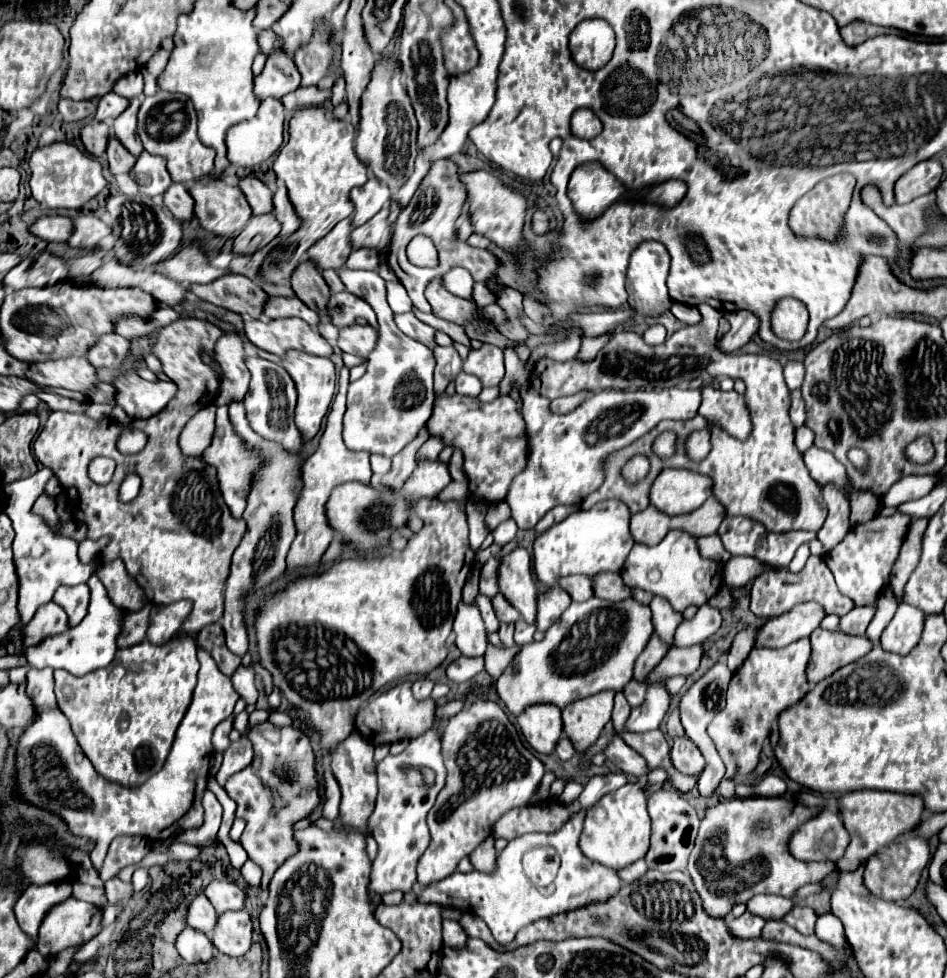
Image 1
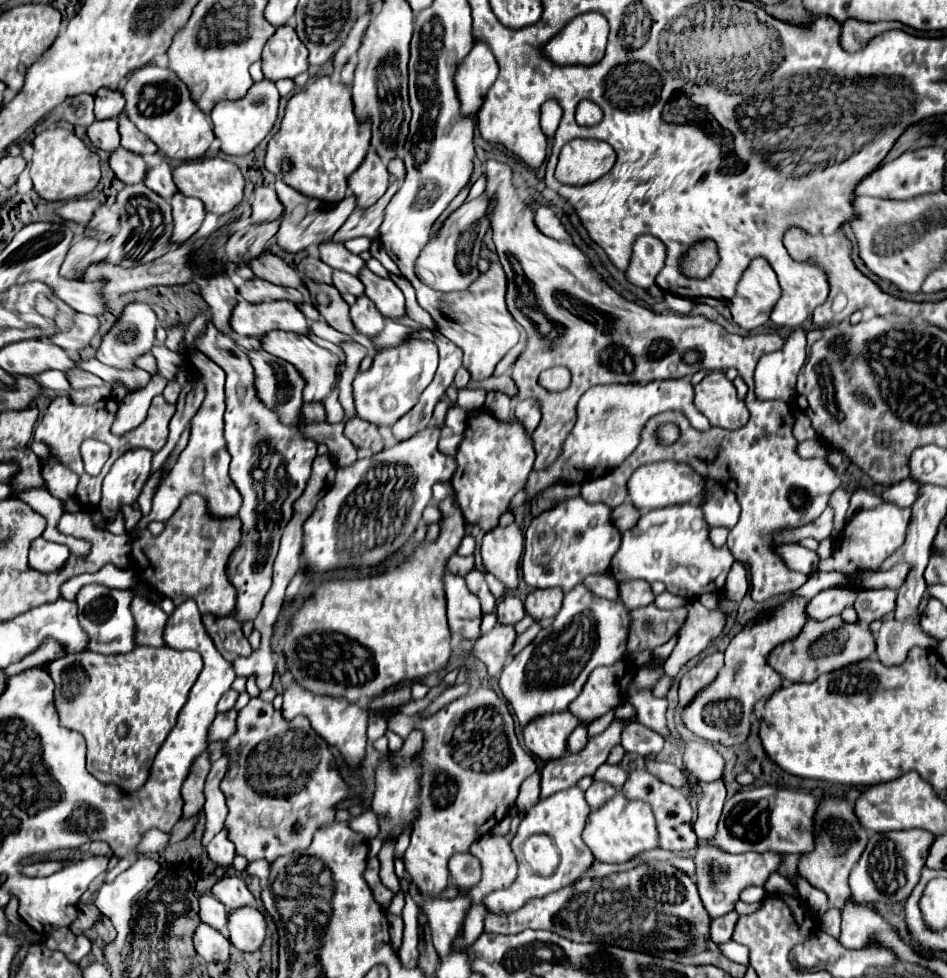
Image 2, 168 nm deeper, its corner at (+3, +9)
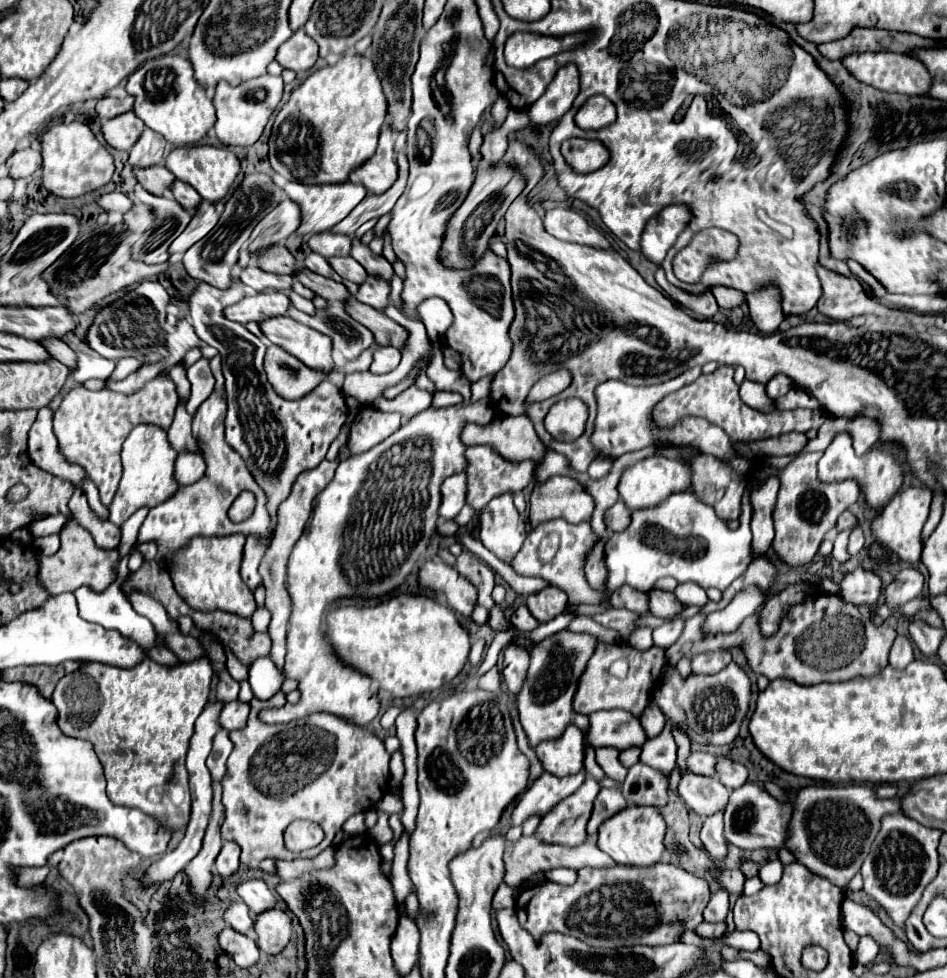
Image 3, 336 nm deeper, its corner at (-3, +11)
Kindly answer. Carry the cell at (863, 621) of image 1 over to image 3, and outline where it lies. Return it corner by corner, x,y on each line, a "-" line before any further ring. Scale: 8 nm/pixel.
903,569
897,579
885,587
883,595
887,599
887,605
889,607
895,607
895,605
903,605
915,597
921,595
923,591
923,583
925,583
925,577
919,569

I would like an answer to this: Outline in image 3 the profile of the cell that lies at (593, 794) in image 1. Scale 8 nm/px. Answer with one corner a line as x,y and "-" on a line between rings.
601,789
601,793
595,799
591,819
587,823
587,841
595,841
599,825
609,817
613,817
613,813
619,813
619,809
625,809
625,807
627,807
627,801
623,801
621,789

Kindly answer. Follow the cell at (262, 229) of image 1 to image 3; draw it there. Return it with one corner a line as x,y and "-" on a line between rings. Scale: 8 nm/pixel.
275,245
275,247
261,251
257,265
263,271
283,273
283,275
295,275
301,271
301,267
297,267
295,257
289,253
289,249
285,245

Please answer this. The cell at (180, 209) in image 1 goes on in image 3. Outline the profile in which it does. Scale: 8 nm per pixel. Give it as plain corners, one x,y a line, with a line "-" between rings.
203,201
203,203
197,207
197,211
195,211
191,223
187,225
185,233
181,233
181,235
171,243
169,251
171,251
171,253
185,253
191,245
195,245
197,241
201,241
201,239
217,225
217,221
219,221
219,213
215,211
213,203

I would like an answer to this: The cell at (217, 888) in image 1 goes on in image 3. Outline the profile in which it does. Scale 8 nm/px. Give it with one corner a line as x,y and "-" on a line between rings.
251,879
251,881
239,883
237,893
247,903
247,907
251,909
253,915
263,913
267,909
273,909
279,903
279,895
275,891
271,891
265,885
265,881
259,881
259,879

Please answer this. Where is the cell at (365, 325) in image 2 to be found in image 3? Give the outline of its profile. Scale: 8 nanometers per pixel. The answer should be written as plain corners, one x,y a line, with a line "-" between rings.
367,275
363,285
359,285
359,291
357,291
355,297
361,303
367,303
367,305
383,311
389,305
389,291
391,291
389,281
383,281
381,277

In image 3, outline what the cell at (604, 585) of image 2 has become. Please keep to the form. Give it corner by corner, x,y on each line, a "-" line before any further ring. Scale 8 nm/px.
625,585
611,593
611,607
625,607
637,615
647,615
649,613
649,595

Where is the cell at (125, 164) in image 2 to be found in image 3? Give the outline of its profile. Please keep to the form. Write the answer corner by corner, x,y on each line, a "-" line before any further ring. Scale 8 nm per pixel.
161,165
149,169
135,169
135,177
143,185
143,189
147,189
153,195
163,195
175,181
175,175

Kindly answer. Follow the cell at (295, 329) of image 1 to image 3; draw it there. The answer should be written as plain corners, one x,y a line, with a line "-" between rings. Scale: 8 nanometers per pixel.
257,293
253,297
243,297
239,303
223,309
223,315
237,323
261,323
269,317
285,315
289,309
289,299
283,293

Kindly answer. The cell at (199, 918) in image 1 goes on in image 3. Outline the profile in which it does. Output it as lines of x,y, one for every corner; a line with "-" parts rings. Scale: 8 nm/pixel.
233,903
227,911
225,911
225,921
239,933
249,935
253,931
255,925
255,915
247,909
245,903

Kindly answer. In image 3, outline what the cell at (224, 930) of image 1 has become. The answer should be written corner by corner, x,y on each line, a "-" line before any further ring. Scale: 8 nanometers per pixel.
269,909
257,915
255,931
259,937
259,949
269,955
277,955
287,947
291,939
291,917
281,909

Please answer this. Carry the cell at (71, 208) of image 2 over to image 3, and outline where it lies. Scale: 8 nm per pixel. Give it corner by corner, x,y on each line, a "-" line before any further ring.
105,193
99,197
99,205
105,211
123,211
125,213
133,207
133,201
123,193

